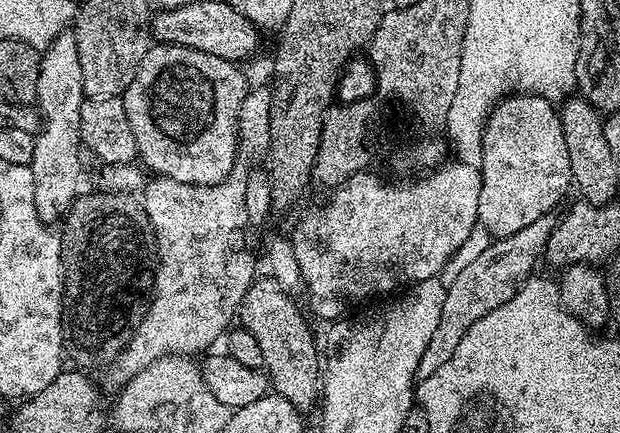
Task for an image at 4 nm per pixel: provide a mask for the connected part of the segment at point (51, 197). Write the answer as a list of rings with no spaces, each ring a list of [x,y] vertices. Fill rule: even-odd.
[[[72,31],[56,36],[44,49],[35,107],[41,113],[41,131],[35,136],[35,152],[29,163],[35,186],[35,210],[39,218],[54,222],[68,213],[79,195],[77,183],[81,180],[81,131],[79,110],[86,99],[83,90],[83,66],[79,66],[79,50]]]

